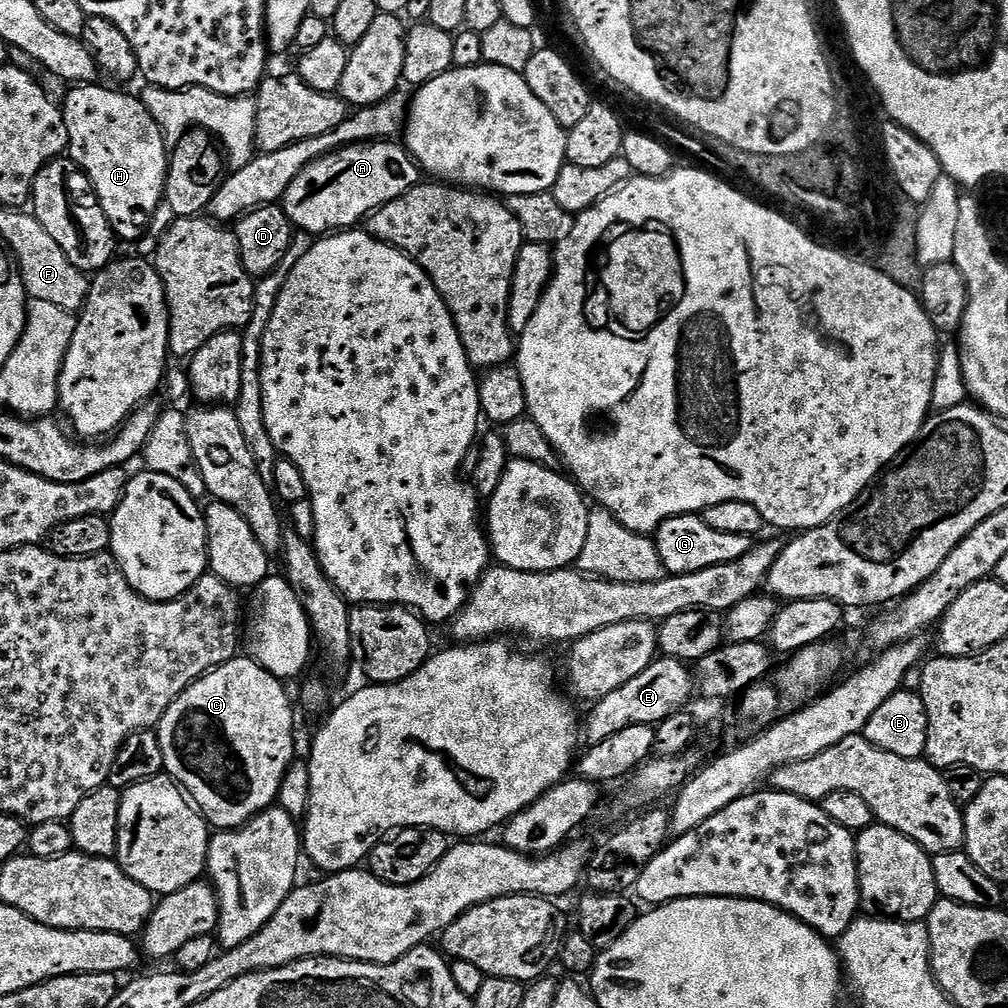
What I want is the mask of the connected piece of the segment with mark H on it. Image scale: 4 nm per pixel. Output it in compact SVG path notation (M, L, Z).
M93 82L73 87L72 93L62 100L62 111L68 131L66 152L92 183L102 210L112 223L112 231L121 241L135 242L149 231L148 223L151 222L152 215L165 203L164 187L168 185L170 148L158 122L154 122L150 110L139 95L127 96L124 92L115 92L112 88L99 88L98 85L99 83Z

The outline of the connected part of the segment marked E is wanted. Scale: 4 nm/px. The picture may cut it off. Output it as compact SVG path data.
M660 656L653 660L650 666L646 666L646 670L642 670L642 674L637 674L634 678L630 678L630 682L626 682L626 686L618 686L618 690L614 690L614 694L606 694L601 700L595 701L591 705L592 708L588 712L588 717L582 720L582 740L585 745L597 744L610 738L610 734L618 734L618 730L626 730L626 726L638 726L639 724L658 725L666 718L670 718L670 714L677 710L683 709L684 704L694 696L694 672L685 661L675 660L669 656Z

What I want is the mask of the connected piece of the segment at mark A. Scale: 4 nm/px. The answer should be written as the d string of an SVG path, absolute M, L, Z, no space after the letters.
M374 140L371 144L351 144L334 150L300 171L290 182L282 206L293 229L320 238L341 230L352 230L367 221L386 202L402 198L413 186L421 183L422 169L400 142Z

